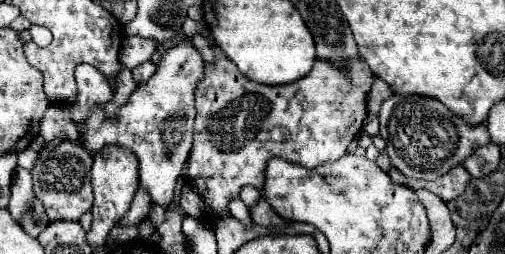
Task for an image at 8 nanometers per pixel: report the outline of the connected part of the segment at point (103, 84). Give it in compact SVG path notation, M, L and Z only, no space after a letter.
M80 64L76 68L76 82L78 82L78 98L72 106L72 120L80 124L84 116L88 114L88 108L92 104L104 104L110 102L114 96L112 82L94 66Z

